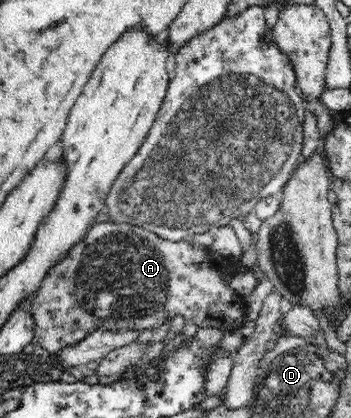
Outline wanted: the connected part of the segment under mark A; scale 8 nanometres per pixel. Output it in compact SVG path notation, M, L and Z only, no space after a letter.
M115 222L98 223L88 231L86 239L82 239L82 243L78 243L78 246L70 251L70 255L68 255L66 259L62 259L62 263L56 264L53 269L50 270L50 275L44 279L40 291L28 301L30 317L34 318L34 337L32 337L32 342L42 346L49 354L56 354L60 353L60 351L64 351L66 347L78 345L77 343L80 340L88 337L92 332L96 331L96 329L109 329L110 331L116 331L116 329L141 329L141 331L144 332L145 329L158 327L168 315L169 317L185 315L186 319L193 319L200 327L215 327L217 330L226 329L226 331L237 331L245 321L244 297L236 294L230 287L227 287L227 283L225 283L232 278L231 275L228 275L226 268L232 265L234 261L234 258L221 256L208 247L191 244L188 239L172 242L161 239L156 233L139 226L134 226L133 224Z

